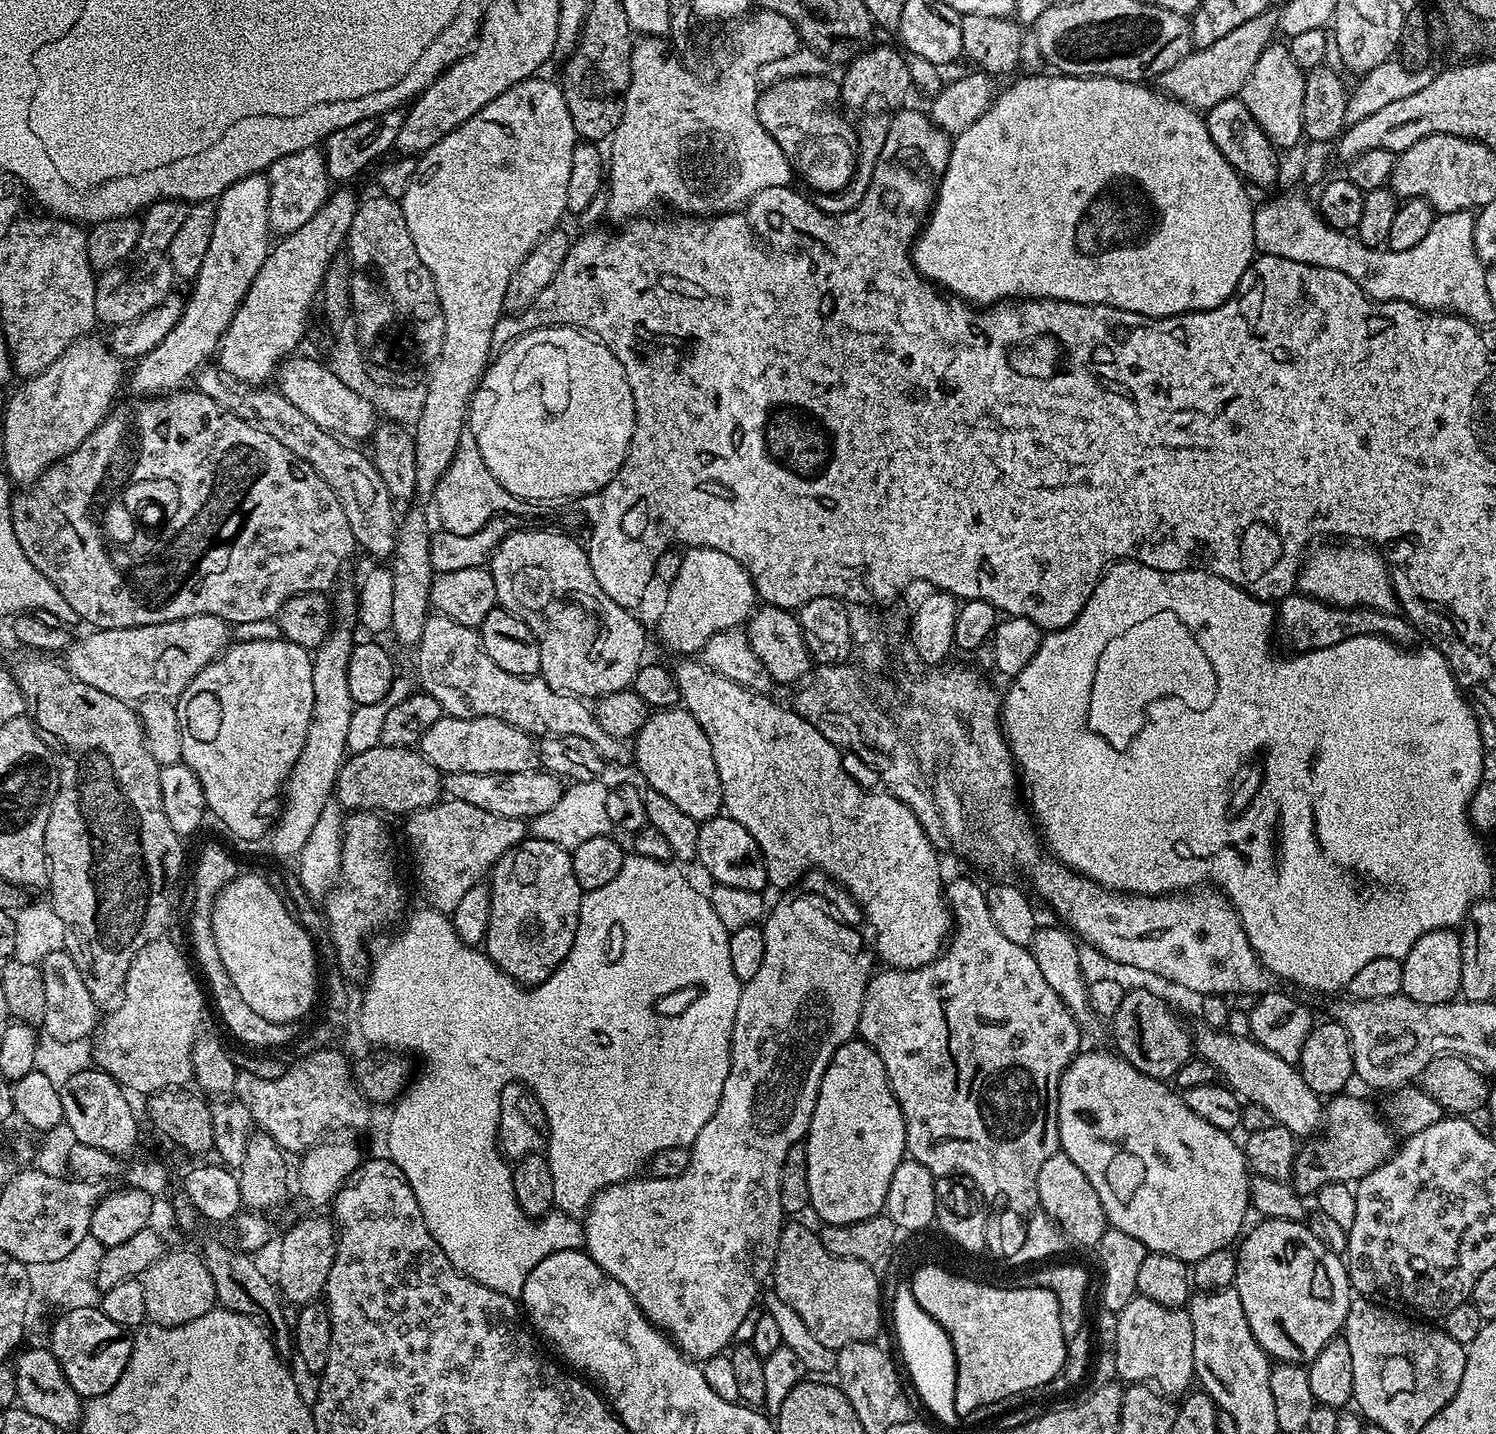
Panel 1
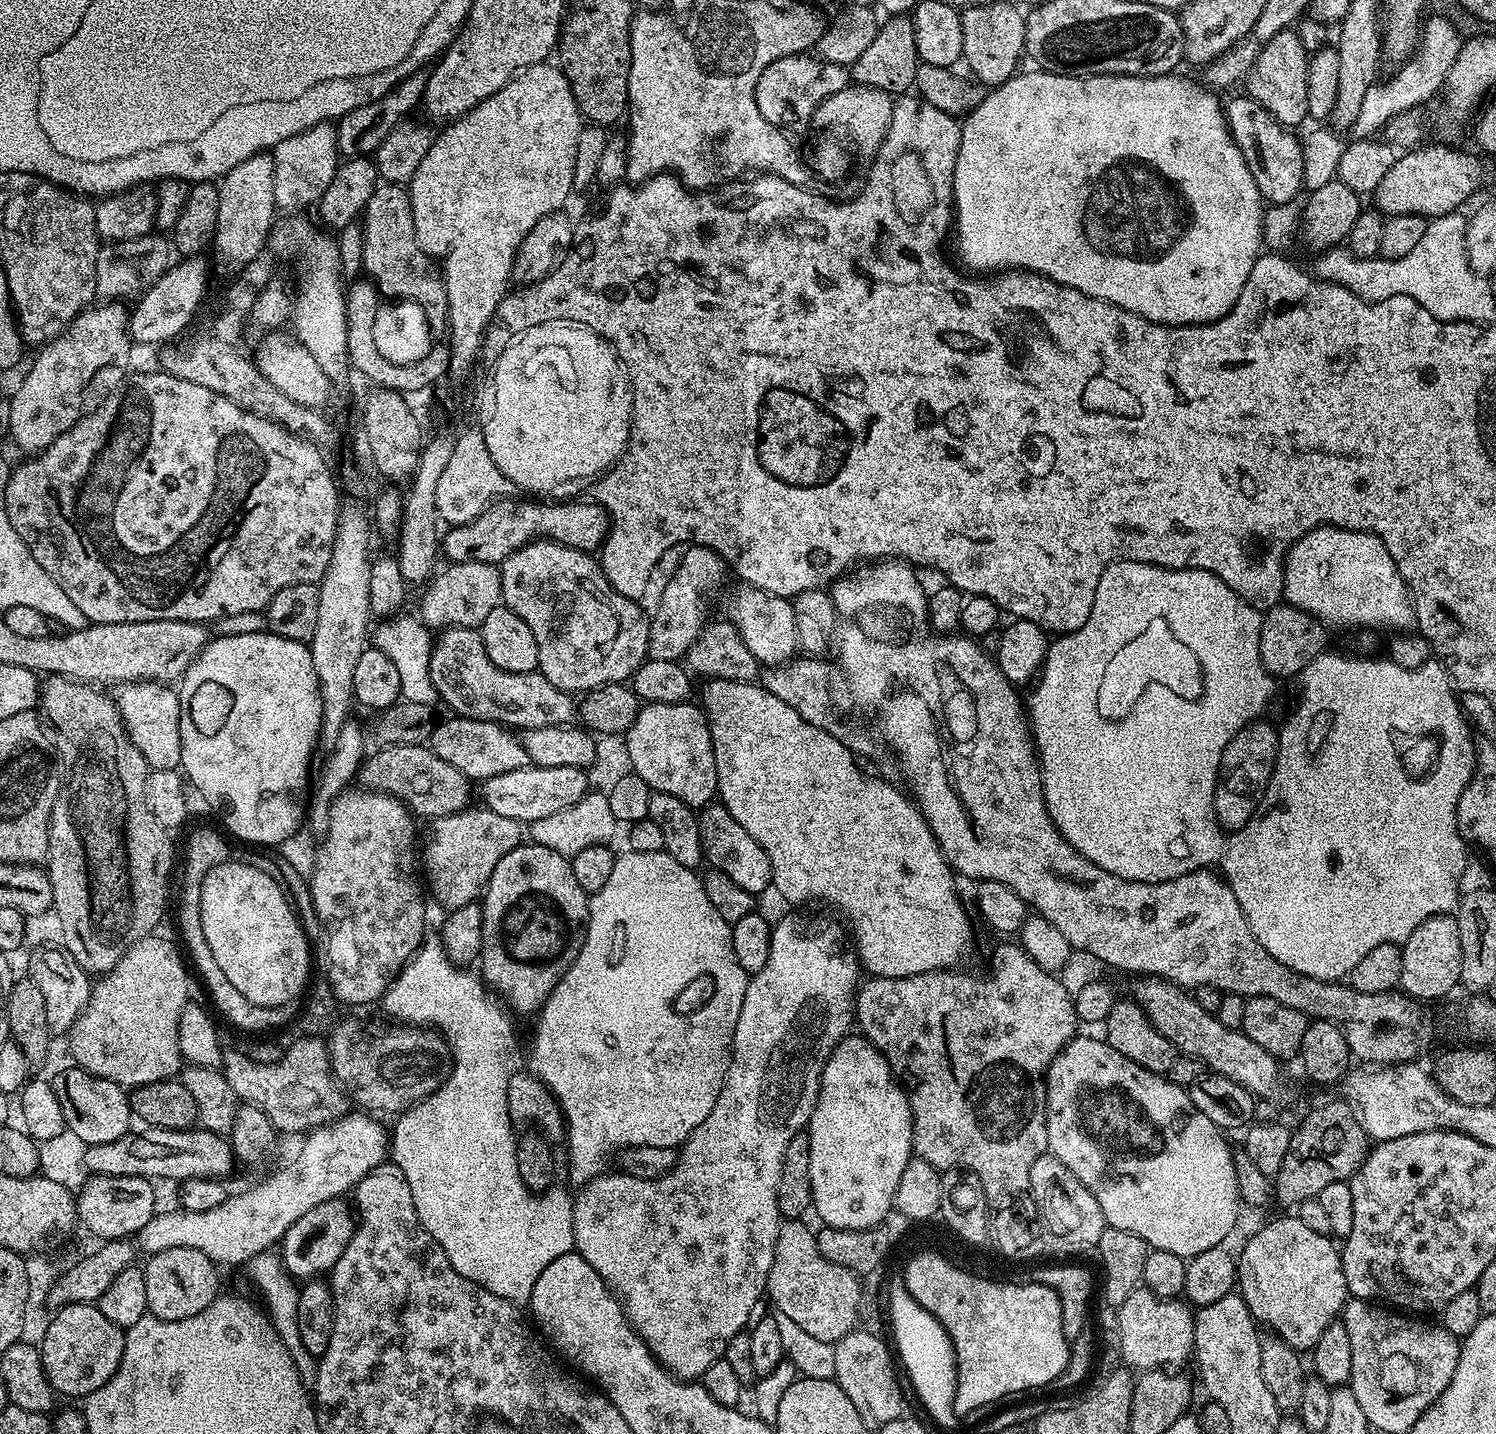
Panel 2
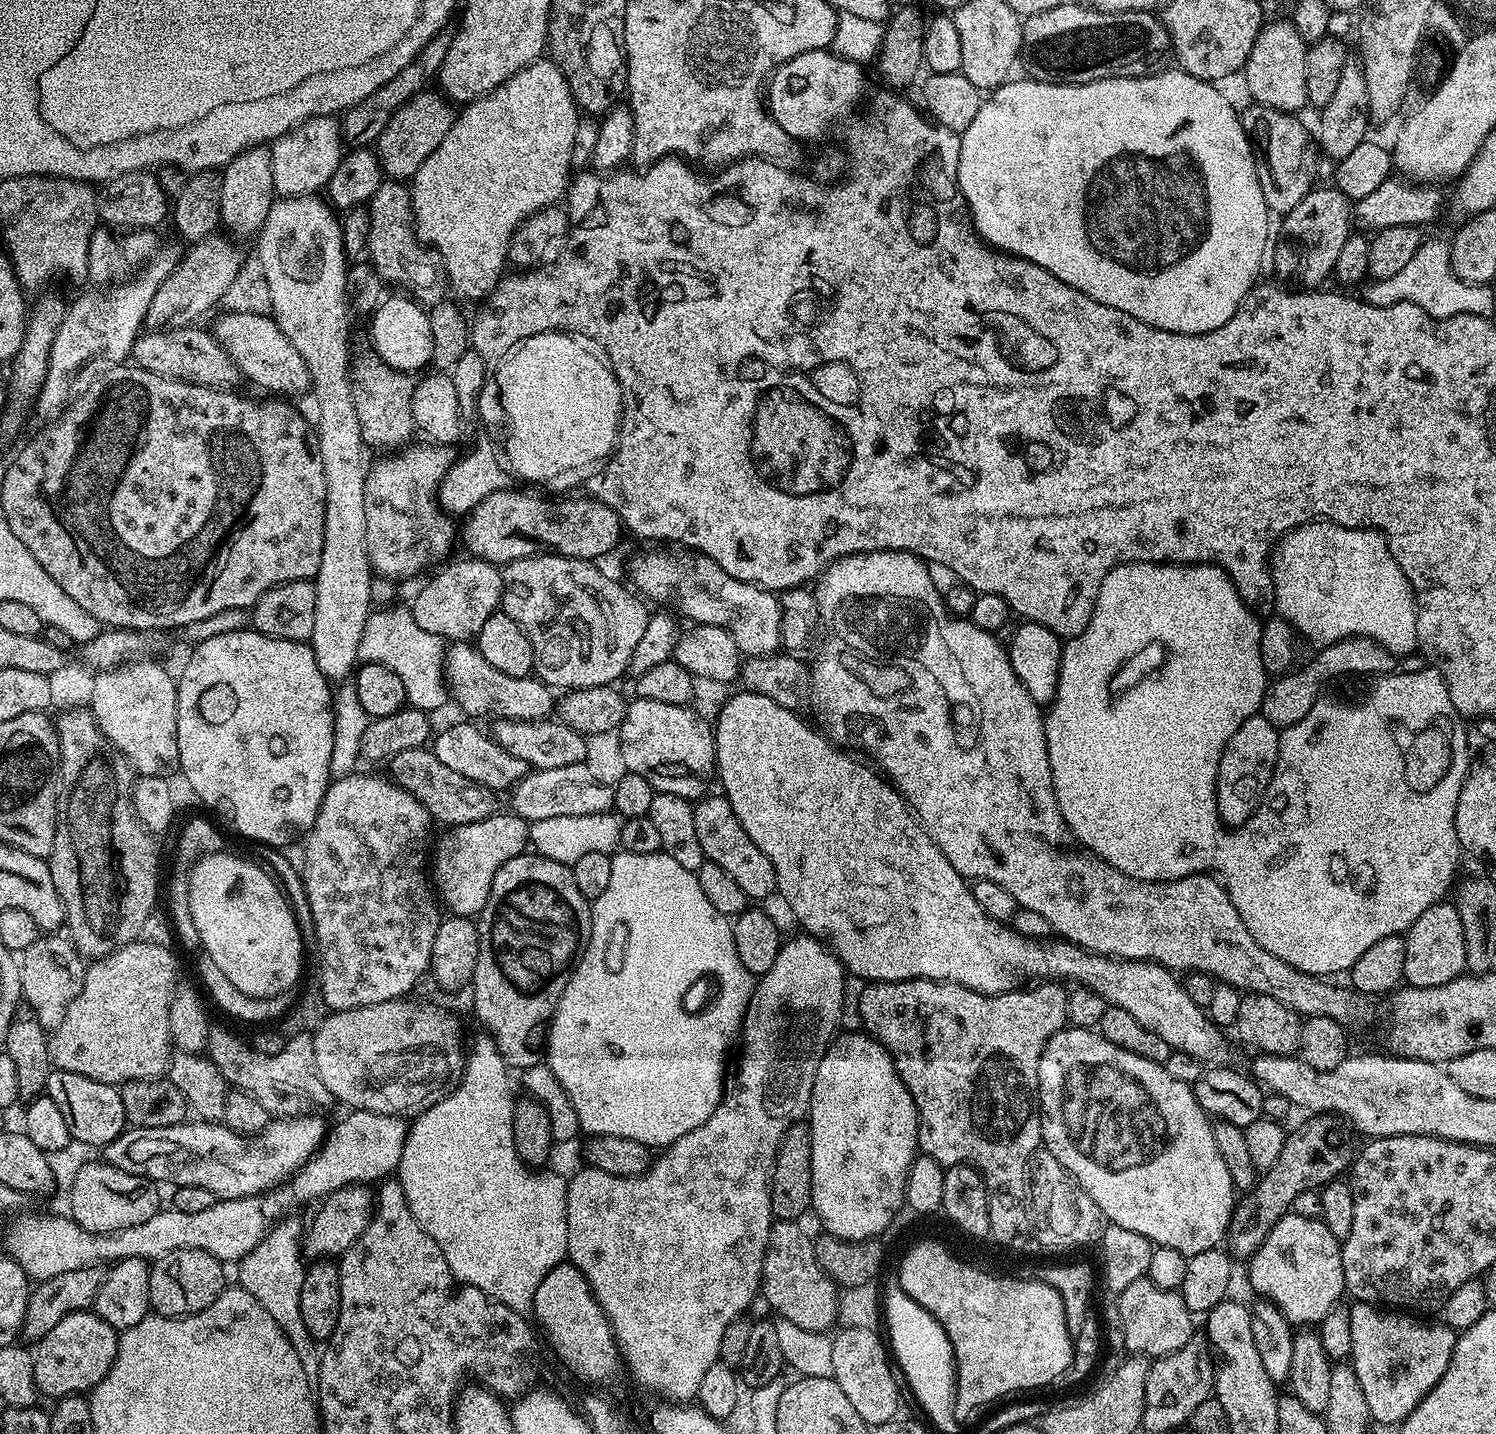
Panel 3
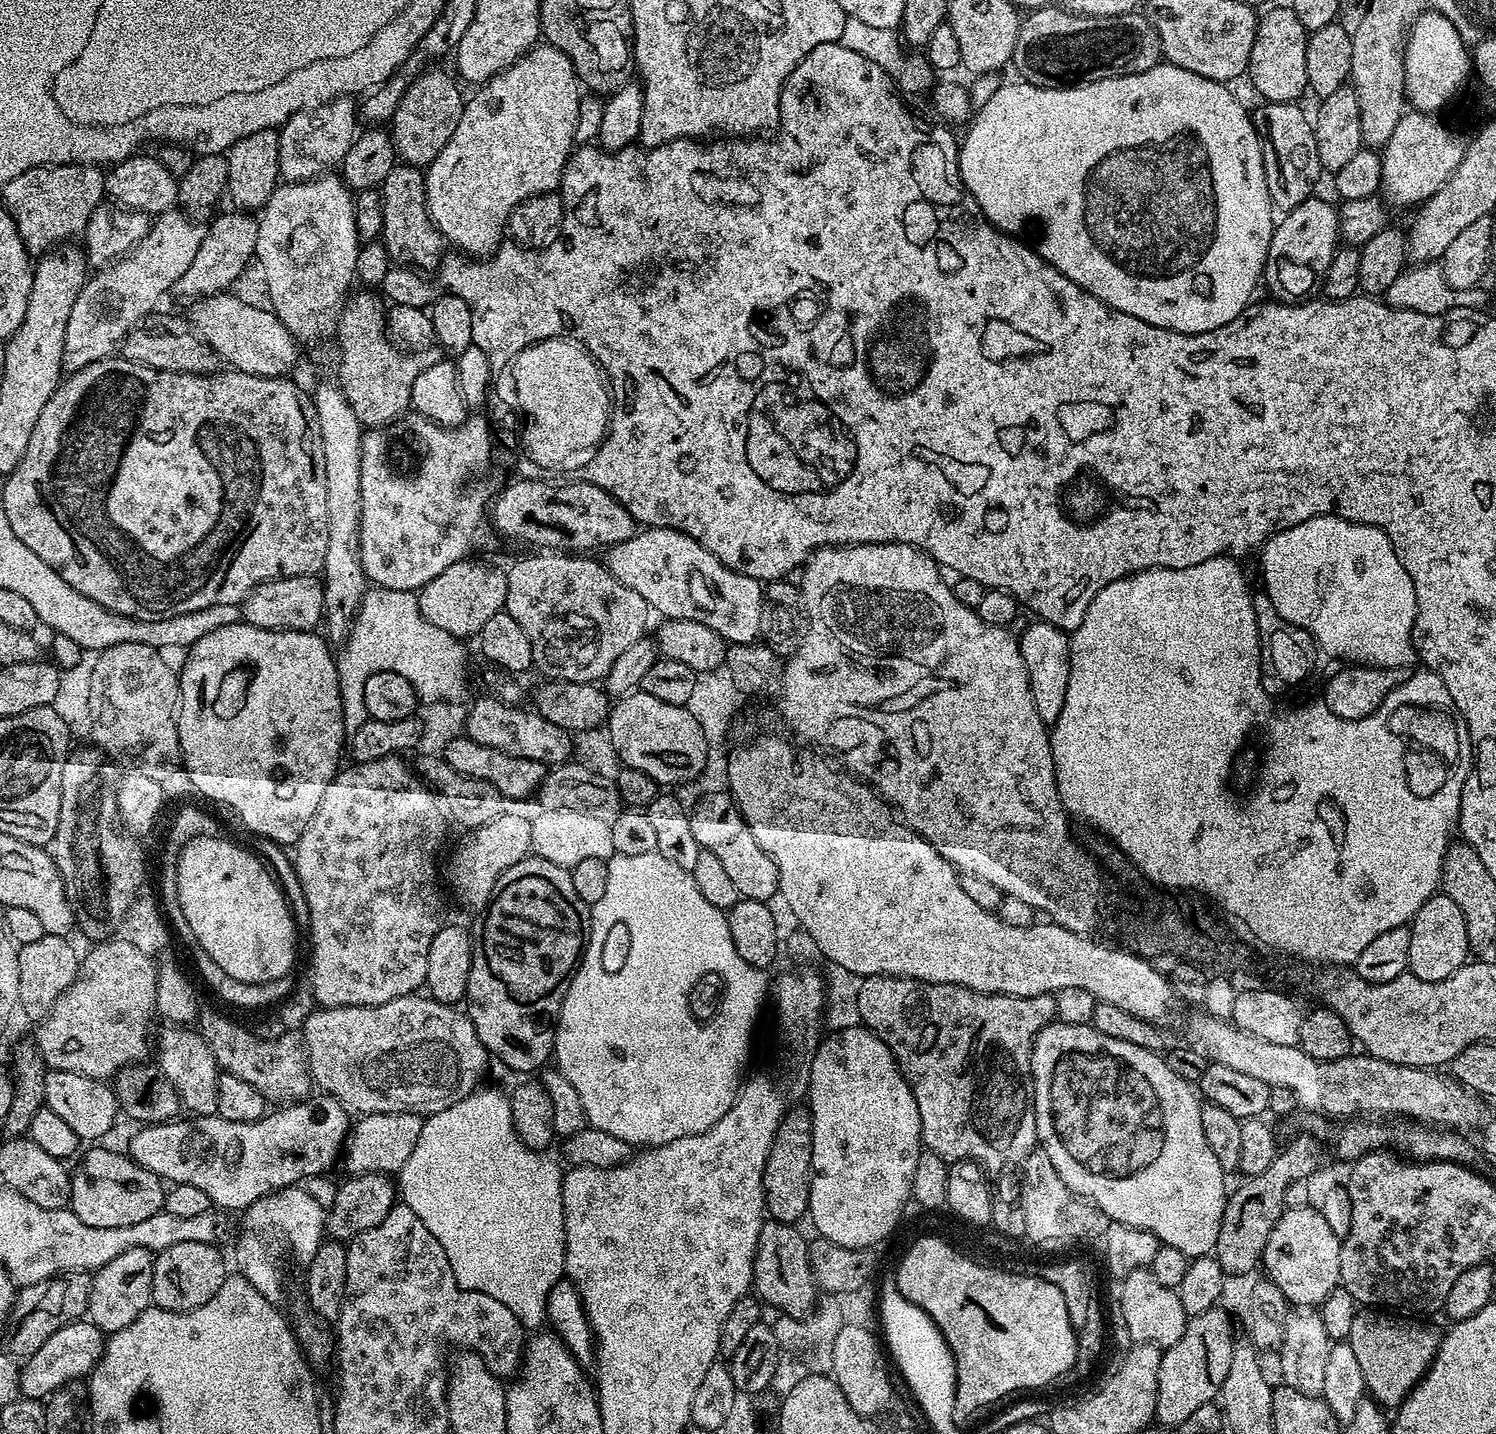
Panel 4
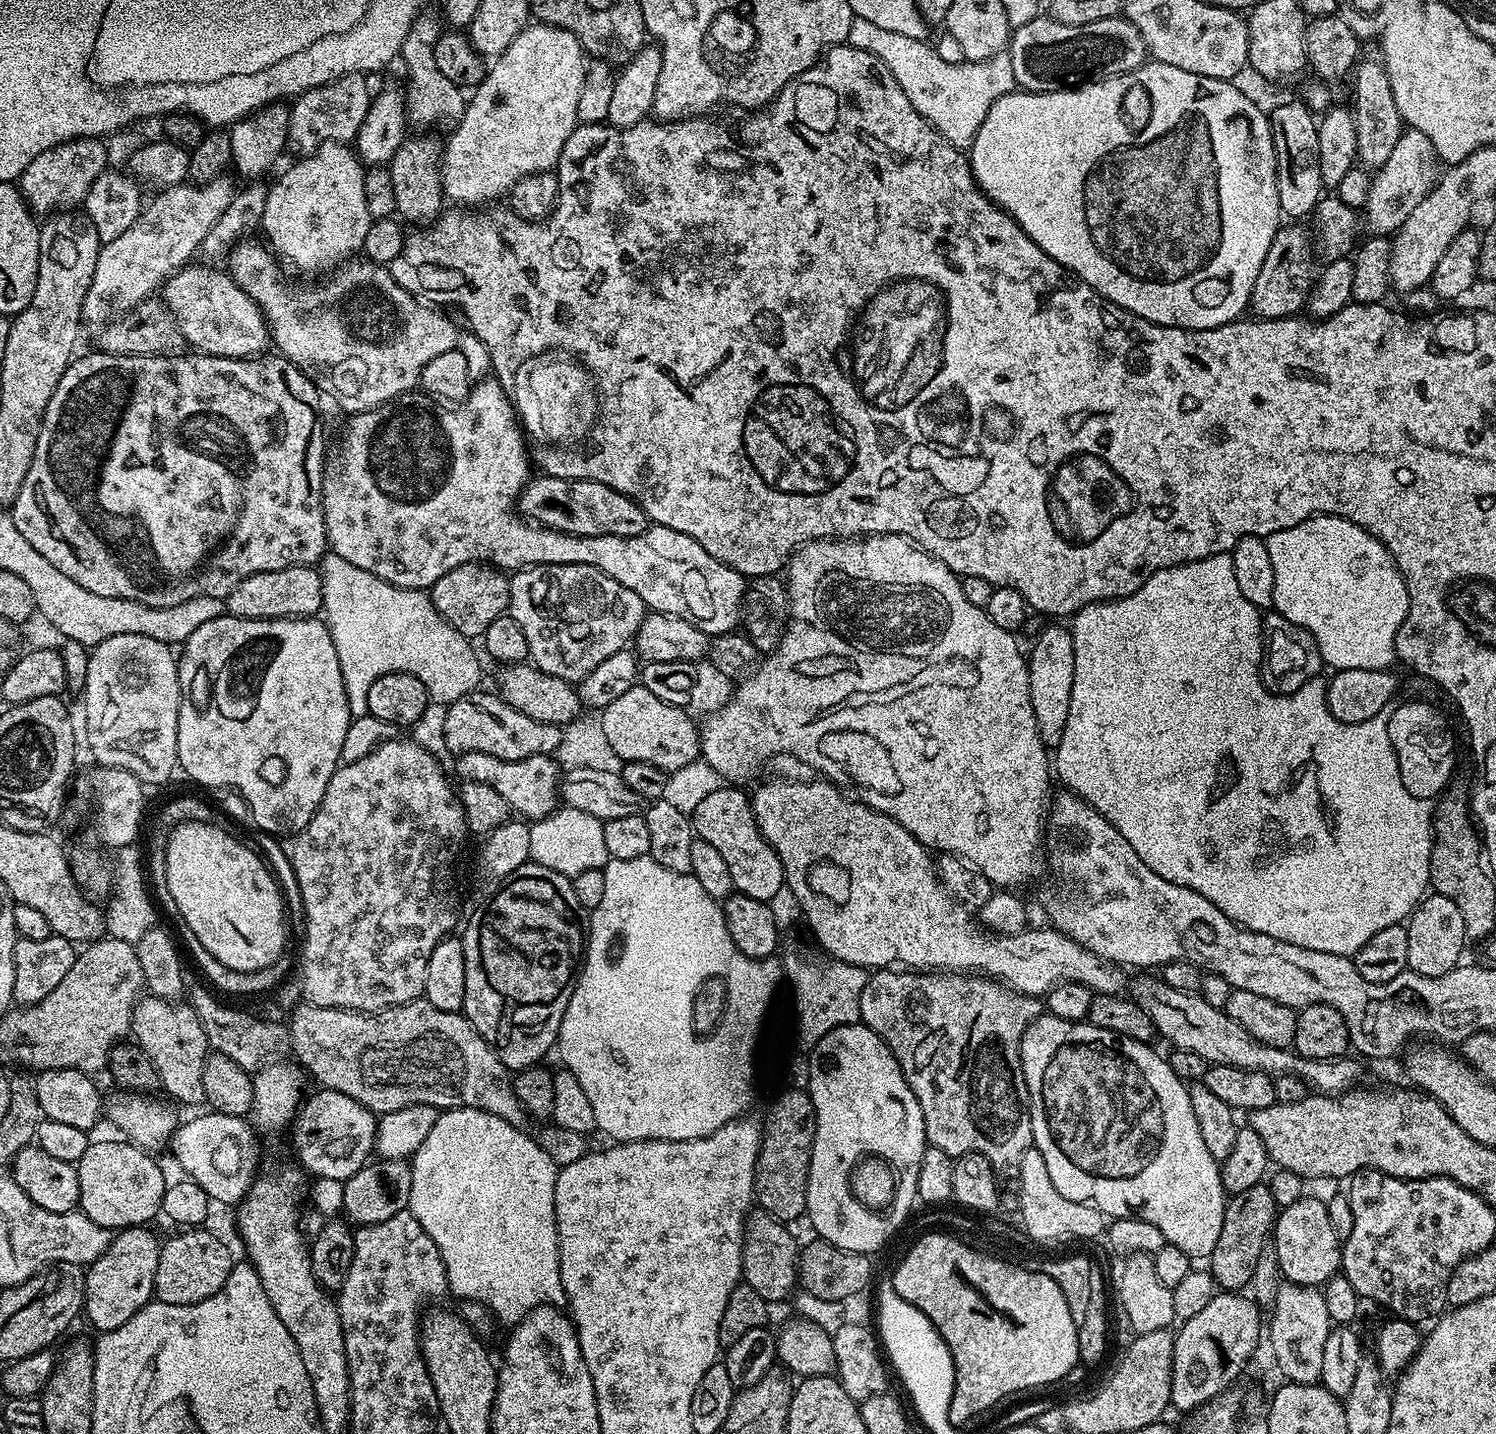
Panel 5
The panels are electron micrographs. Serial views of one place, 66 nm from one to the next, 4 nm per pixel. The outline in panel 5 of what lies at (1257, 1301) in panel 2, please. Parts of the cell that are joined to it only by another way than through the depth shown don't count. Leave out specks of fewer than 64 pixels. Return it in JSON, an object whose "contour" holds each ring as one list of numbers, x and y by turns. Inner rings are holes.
{"contour":[[1305,1194,1298,1202,1279,1209,1271,1240,1277,1247,1280,1275,1285,1281,1298,1285,1322,1286,1341,1271,1342,1241,1330,1226,1328,1205,1323,1199]]}

